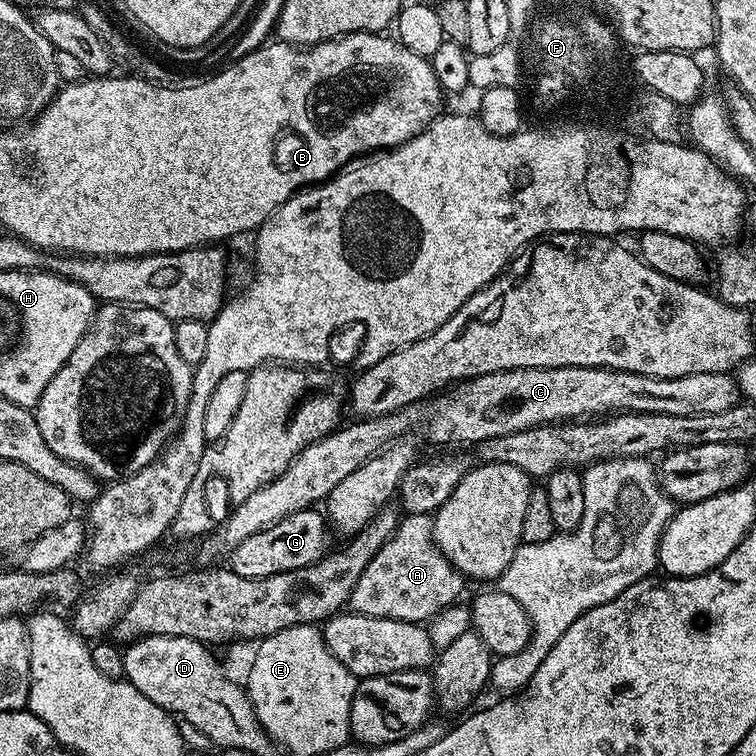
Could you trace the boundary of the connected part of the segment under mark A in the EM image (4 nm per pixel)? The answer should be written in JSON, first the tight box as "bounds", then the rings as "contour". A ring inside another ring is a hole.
{"bounds":[347,514,466,624],"contour":[[[408,514],[401,519],[399,527],[386,542],[386,546],[382,546],[382,550],[378,550],[378,554],[370,558],[370,566],[362,570],[362,578],[358,578],[358,586],[354,586],[347,607],[363,616],[394,618],[418,624],[428,622],[431,616],[436,616],[443,608],[450,607],[463,594],[464,584],[466,585],[466,577],[448,561],[448,557],[436,545],[433,517],[429,514]]]}

